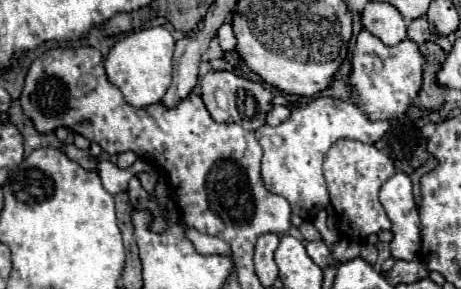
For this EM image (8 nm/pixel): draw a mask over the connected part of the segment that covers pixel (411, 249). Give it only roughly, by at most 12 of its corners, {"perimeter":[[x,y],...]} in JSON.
{"perimeter":[[398,172],[380,188],[392,222],[390,254],[420,256],[420,224],[412,182]]}

